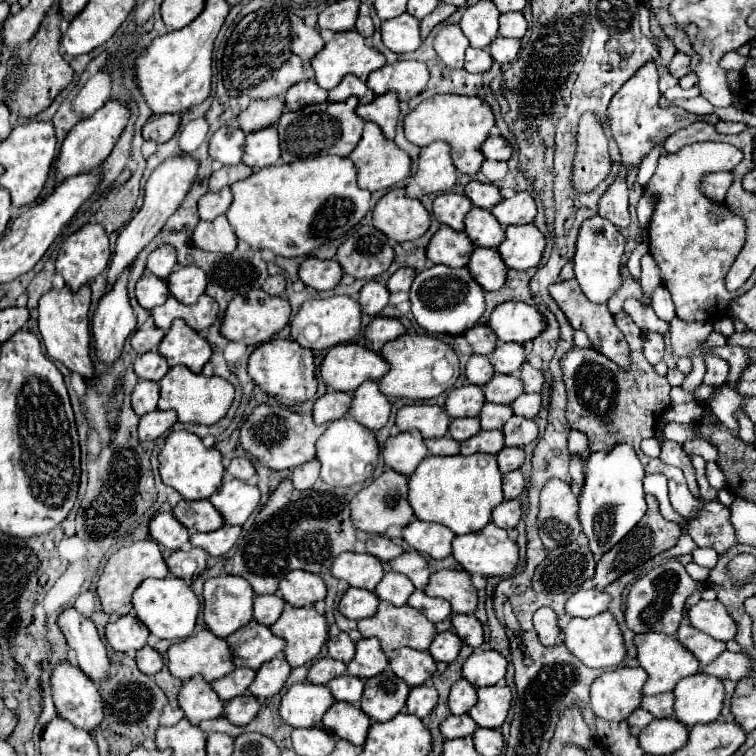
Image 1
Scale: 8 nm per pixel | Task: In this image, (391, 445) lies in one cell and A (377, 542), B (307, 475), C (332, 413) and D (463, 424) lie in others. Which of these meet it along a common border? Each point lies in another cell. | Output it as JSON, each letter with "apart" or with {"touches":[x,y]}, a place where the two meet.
{"A":"apart","B":"apart","C":"apart","D":"apart"}

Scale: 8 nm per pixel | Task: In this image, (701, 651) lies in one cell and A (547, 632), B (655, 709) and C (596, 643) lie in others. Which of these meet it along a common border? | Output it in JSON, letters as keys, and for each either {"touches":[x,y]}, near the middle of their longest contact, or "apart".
{"A":"apart","B":"apart","C":"apart"}

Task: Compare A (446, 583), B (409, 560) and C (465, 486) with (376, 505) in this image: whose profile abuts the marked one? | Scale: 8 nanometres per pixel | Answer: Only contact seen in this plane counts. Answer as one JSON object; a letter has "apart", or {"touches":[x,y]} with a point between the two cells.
{"A":"apart","B":"apart","C":{"touches":[407,500]}}

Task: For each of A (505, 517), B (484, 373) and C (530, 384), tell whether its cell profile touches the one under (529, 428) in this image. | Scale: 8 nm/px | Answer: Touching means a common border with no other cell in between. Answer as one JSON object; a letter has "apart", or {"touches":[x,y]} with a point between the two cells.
{"A":"apart","B":"apart","C":"apart"}

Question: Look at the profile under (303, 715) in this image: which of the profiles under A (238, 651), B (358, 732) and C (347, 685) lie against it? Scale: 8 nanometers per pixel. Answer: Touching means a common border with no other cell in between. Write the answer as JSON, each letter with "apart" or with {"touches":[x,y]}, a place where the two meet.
{"A":"apart","B":{"touches":[325,712]},"C":{"touches":[330,693]}}

